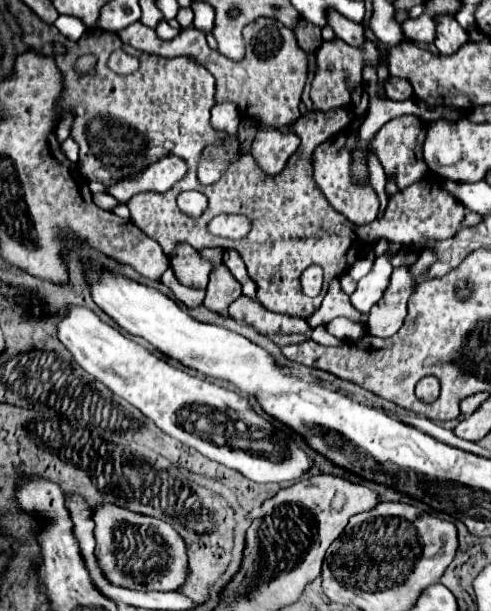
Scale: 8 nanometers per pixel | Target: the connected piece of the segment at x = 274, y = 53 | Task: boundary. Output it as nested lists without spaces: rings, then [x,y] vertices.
[[[259,18],[249,24],[245,30],[245,42],[247,42],[247,58],[243,62],[231,62],[217,50],[211,50],[207,46],[205,34],[199,34],[199,30],[183,30],[173,40],[161,40],[155,30],[143,26],[141,22],[135,22],[117,34],[125,34],[125,44],[133,46],[137,50],[157,54],[157,56],[185,56],[193,62],[199,62],[205,66],[217,80],[217,102],[231,100],[239,106],[241,118],[259,118],[263,122],[263,130],[255,136],[253,142],[253,154],[259,162],[259,166],[267,174],[277,174],[287,158],[299,148],[299,138],[293,134],[279,134],[277,126],[287,126],[291,120],[299,118],[299,102],[301,92],[307,82],[307,52],[297,46],[297,40],[291,30],[287,30],[281,22],[273,22],[271,18]]]

